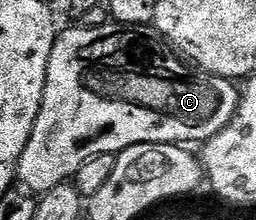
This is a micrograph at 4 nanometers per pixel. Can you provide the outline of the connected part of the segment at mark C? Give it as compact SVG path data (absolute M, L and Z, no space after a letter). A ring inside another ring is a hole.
M117 23L93 29L75 28L65 33L63 30L50 51L42 107L38 111L34 131L30 131L30 139L16 163L19 184L24 184L23 188L29 194L39 195L71 182L82 163L103 153L115 155L126 147L142 143L184 145L192 143L188 141L209 141L227 127L236 114L240 89L226 77L213 77L211 73L197 71L187 64L176 69L175 63L168 61L169 50L155 28Z

